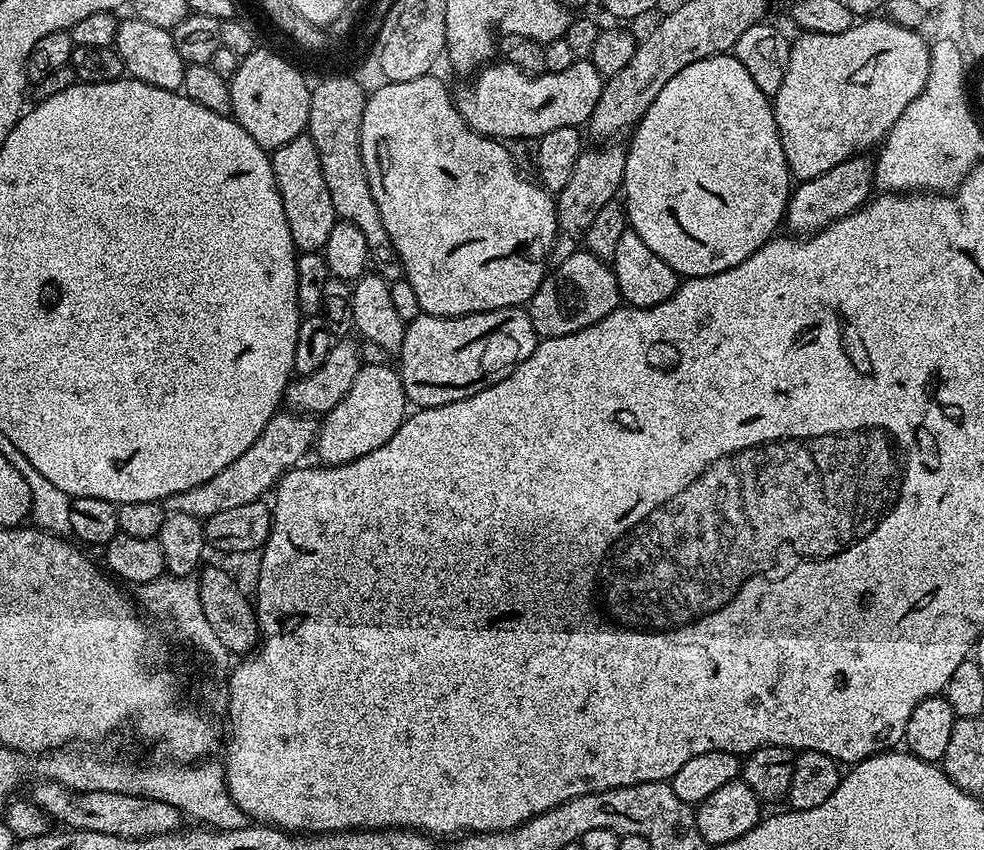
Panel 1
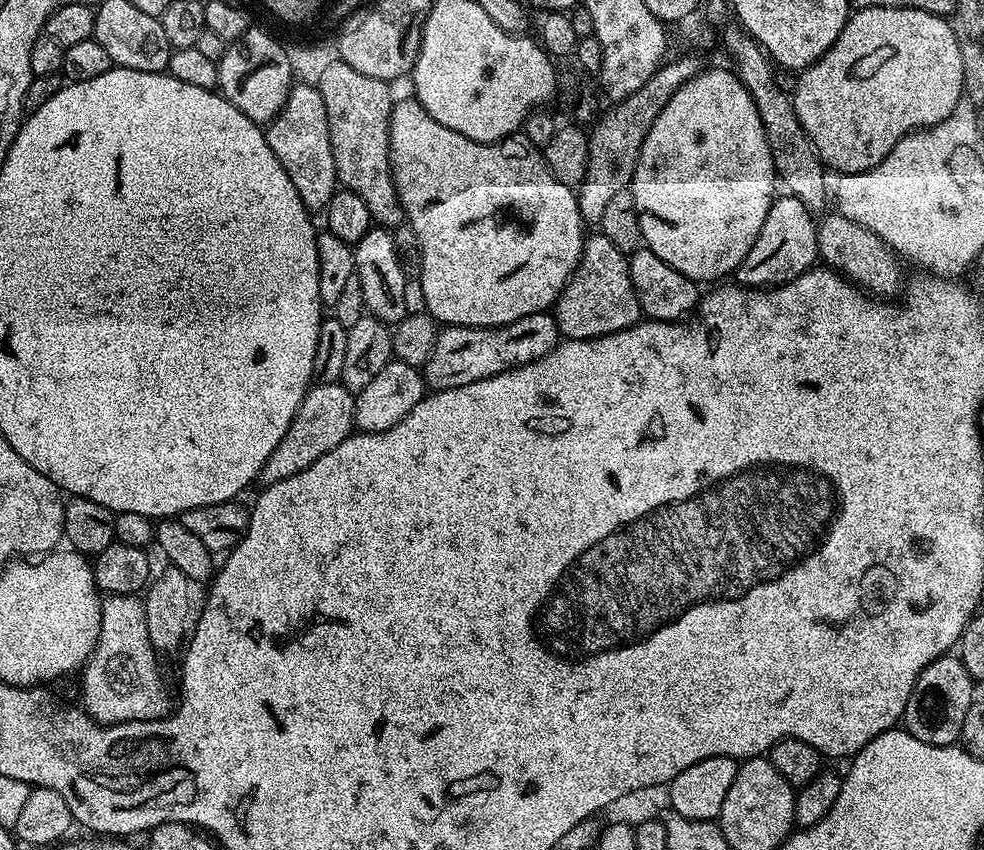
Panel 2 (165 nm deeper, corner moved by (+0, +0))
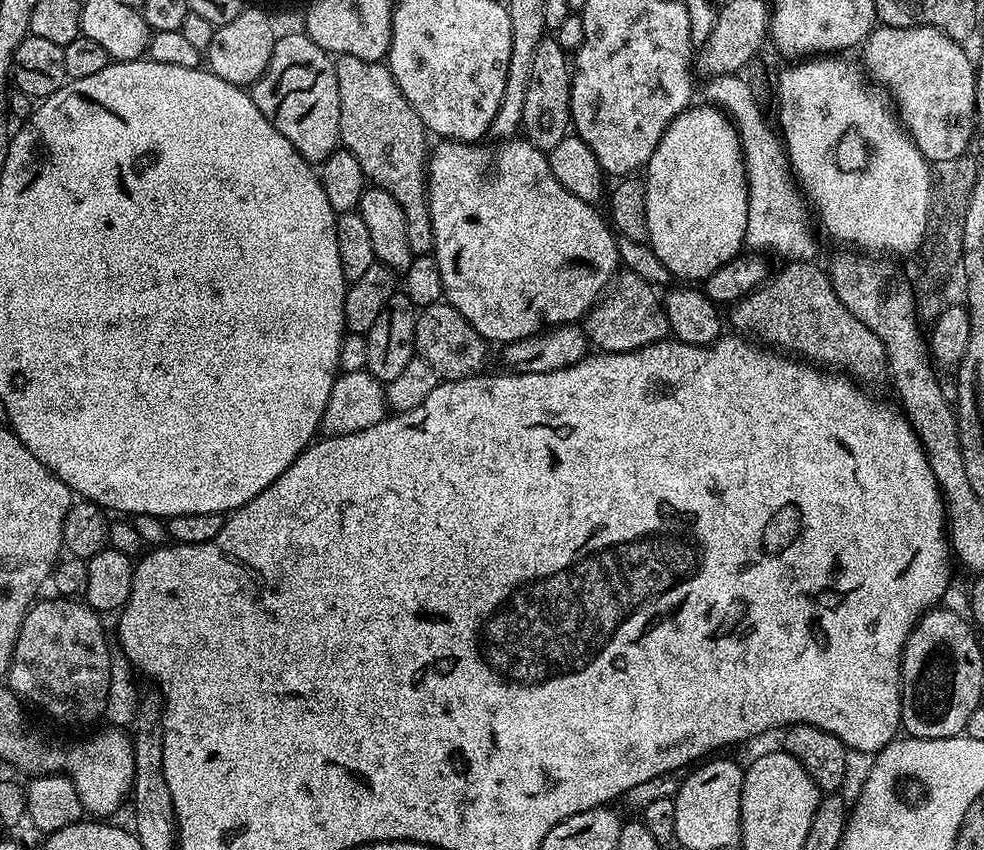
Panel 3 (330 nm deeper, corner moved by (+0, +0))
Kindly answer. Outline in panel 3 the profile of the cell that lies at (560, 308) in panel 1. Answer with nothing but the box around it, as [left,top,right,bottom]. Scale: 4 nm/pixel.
[582,272,670,352]

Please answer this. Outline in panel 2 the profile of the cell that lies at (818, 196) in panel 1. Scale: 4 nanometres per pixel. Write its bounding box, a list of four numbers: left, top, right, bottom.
[735,195,820,289]

